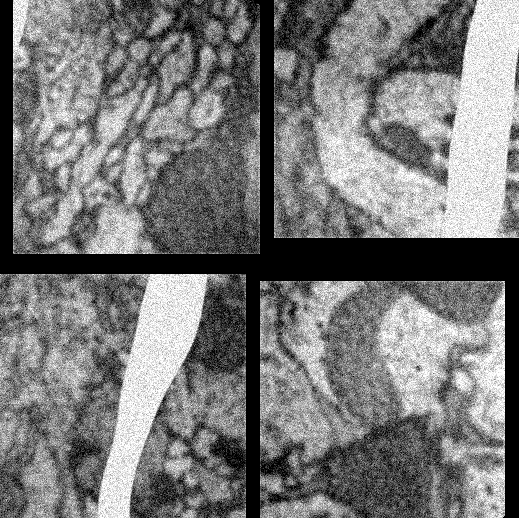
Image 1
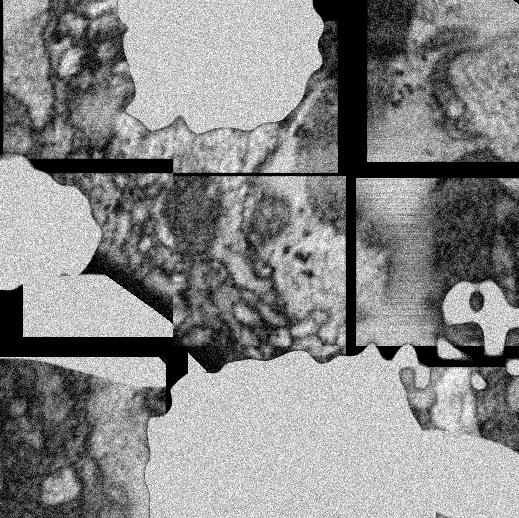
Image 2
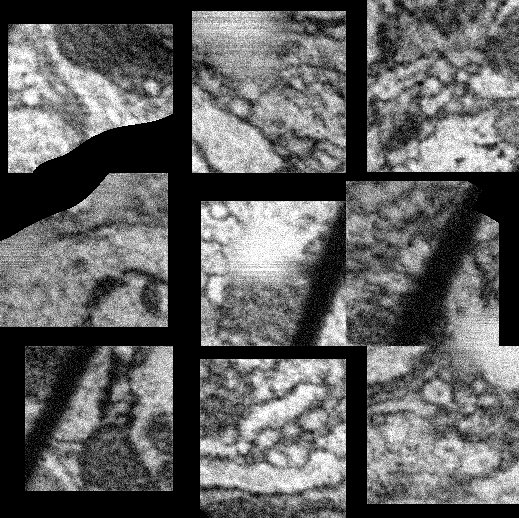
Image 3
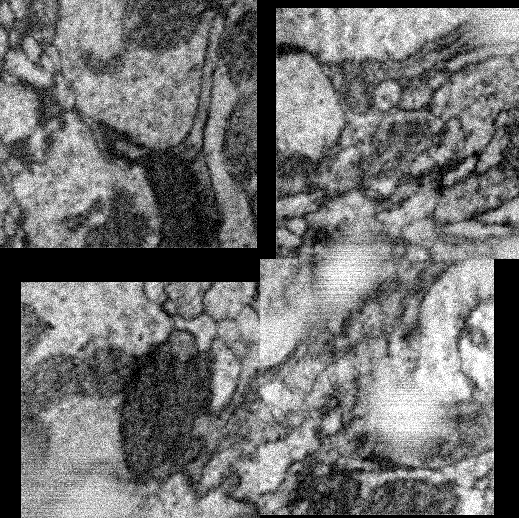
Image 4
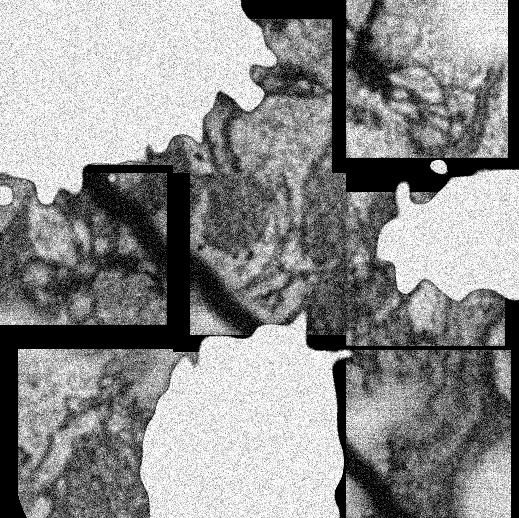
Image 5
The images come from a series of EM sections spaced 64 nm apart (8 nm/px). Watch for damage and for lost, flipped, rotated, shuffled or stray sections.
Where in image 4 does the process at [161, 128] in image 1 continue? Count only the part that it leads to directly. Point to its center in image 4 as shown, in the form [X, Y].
[224, 296]

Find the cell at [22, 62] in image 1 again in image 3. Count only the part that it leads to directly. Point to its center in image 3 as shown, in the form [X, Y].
[437, 392]

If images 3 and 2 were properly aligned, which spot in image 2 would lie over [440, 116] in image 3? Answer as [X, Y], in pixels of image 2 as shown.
[263, 301]

